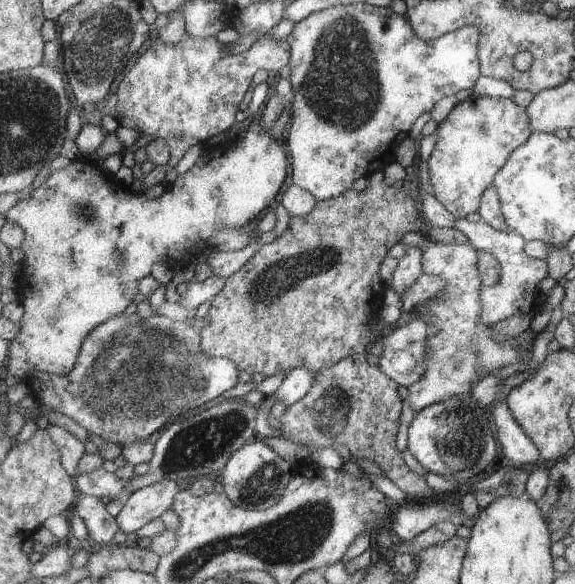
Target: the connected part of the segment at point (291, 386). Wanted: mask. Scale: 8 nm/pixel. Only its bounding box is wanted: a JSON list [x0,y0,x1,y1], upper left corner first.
[274,368,317,408]

